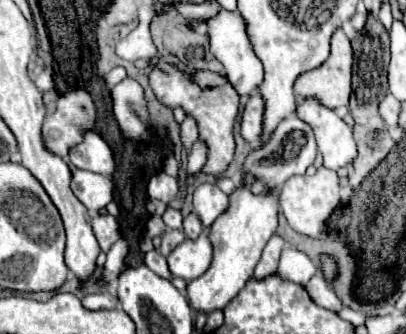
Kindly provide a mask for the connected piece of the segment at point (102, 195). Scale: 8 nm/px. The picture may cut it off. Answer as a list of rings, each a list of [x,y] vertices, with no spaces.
[[[74,167],[70,187],[90,213],[104,209],[112,201],[112,181],[106,175]]]

